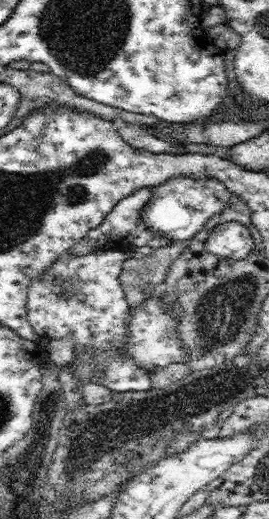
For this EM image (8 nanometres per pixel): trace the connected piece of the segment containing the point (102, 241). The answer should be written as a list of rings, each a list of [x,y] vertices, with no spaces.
[[[142,187],[133,192],[130,196],[125,196],[119,203],[104,217],[102,224],[92,228],[91,231],[84,236],[88,239],[88,243],[96,245],[99,250],[117,250],[128,252],[130,249],[138,249],[147,247],[154,249],[169,245],[172,240],[165,236],[156,234],[150,230],[144,223],[142,214],[152,196],[152,187]]]

